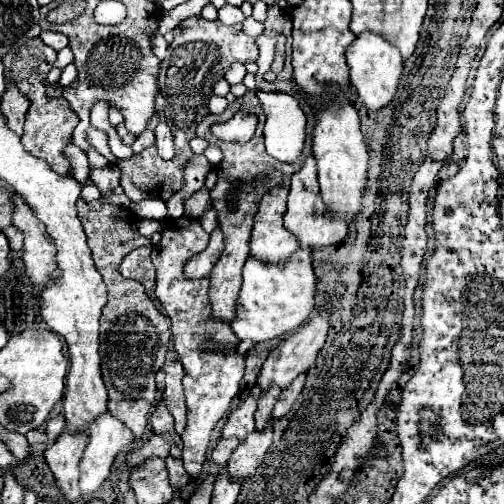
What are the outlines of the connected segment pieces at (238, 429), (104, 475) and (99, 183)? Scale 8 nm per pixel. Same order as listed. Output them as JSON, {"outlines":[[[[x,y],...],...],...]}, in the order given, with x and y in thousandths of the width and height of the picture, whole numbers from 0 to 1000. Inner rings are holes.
{"outlines":[[[[504,776],[492,780],[492,788],[452,823],[452,835],[440,851],[440,867],[468,867],[472,875],[484,875],[496,859],[504,859],[504,815],[508,815],[512,788]]],[[[218,819],[198,823],[179,847],[179,871],[159,915],[159,974],[183,982],[214,950],[222,919],[238,895],[258,891],[266,867],[258,851]]],[[[214,327],[206,335],[179,335],[179,357],[200,383],[226,383],[226,375],[238,367],[238,335],[230,327]]]]}

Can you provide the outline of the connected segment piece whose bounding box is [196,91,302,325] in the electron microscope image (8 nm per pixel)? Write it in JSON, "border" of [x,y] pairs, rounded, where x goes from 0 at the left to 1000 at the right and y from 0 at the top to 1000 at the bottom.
{"border":[[[492,181],[480,196],[468,196],[464,204],[452,208],[448,220],[460,220],[456,212],[480,212],[488,224],[504,224],[512,232],[512,256],[504,264],[504,272],[492,284],[452,284],[452,280],[437,280],[417,264],[417,240],[401,240],[389,256],[389,268],[409,276],[413,284],[425,284],[440,296],[444,315],[440,323],[429,331],[429,347],[433,359],[425,367],[425,375],[417,379],[421,391],[421,407],[433,419],[433,442],[437,442],[437,458],[444,462],[444,498],[437,506],[437,514],[429,518],[425,534],[417,538],[413,554],[417,554],[417,573],[413,573],[413,589],[417,589],[417,605],[421,605],[421,633],[429,637],[444,637],[444,641],[460,641],[468,633],[468,613],[472,613],[472,581],[476,581],[476,565],[480,565],[480,530],[492,514],[492,478],[496,478],[496,462],[500,462],[500,446],[504,446],[504,427],[512,419],[512,399],[516,399],[516,383],[520,375],[500,375],[500,359],[504,351],[512,351],[516,343],[532,343],[536,355],[528,363],[528,371],[571,371],[579,347],[599,331],[591,327],[595,319],[579,323],[579,327],[563,327],[556,319],[540,319],[540,312],[532,312],[528,296],[524,296],[524,244],[528,244],[528,228],[520,220],[516,200],[508,196],[508,188],[500,181]]]}

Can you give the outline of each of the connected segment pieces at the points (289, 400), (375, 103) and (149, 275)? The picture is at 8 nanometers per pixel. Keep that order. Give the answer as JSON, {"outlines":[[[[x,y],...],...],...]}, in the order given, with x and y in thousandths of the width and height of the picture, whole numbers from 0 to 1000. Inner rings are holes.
{"outlines":[[[[607,744],[587,748],[587,756],[579,756],[579,764],[571,764],[571,772],[563,772],[563,776],[556,780],[556,796],[544,804],[544,819],[540,819],[544,831],[563,827],[563,823],[579,812],[583,796],[591,792],[591,784],[595,784],[599,772],[603,772],[603,752],[607,752]]],[[[722,65],[722,73],[710,73],[690,93],[687,121],[694,133],[694,161],[706,173],[706,185],[714,188],[730,220],[746,224],[782,200],[790,181],[790,161],[802,137],[802,117],[794,113],[794,101],[782,89],[774,89],[758,73],[746,73],[742,65]]],[[[298,490],[262,498],[238,526],[238,542],[254,554],[278,558],[290,569],[290,581],[306,593],[306,569],[310,569],[310,534],[302,534],[298,518]]]]}

